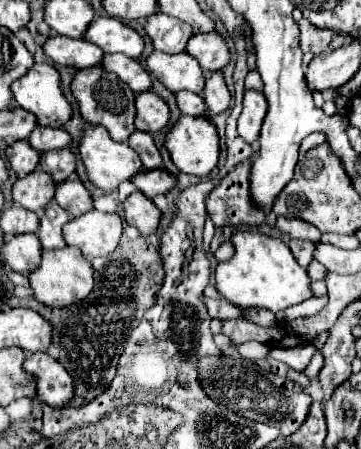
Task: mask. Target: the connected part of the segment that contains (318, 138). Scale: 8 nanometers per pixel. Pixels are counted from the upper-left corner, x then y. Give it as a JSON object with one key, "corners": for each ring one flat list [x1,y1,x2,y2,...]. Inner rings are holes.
{"corners":[[312,133,312,135,308,135,308,137,302,141,300,151,302,151,302,153,306,153,308,149,312,149,312,147,316,147,316,145,324,143,324,141,326,141,326,135,324,135,324,133]]}

